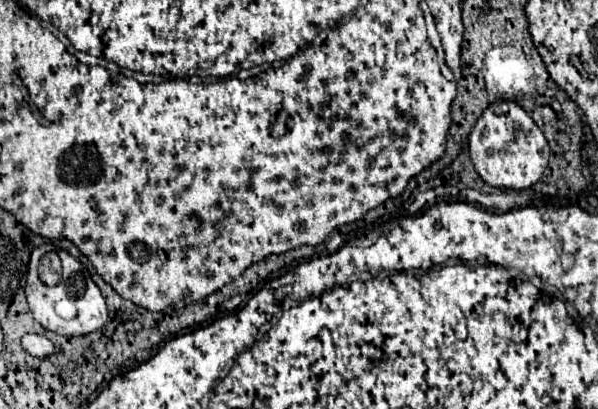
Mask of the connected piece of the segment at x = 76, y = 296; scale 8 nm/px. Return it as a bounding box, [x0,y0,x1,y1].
[25,245,107,337]

